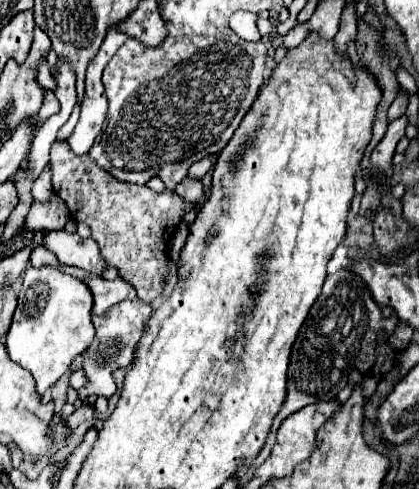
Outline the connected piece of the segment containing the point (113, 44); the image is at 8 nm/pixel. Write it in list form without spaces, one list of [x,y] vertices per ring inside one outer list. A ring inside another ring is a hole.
[[[115,27],[109,29],[99,53],[93,57],[93,61],[87,67],[87,81],[85,81],[85,99],[81,103],[81,119],[73,131],[73,135],[67,139],[75,155],[89,153],[95,137],[101,133],[103,119],[107,113],[107,97],[101,85],[101,75],[109,59],[115,55],[115,51],[127,41],[129,37],[125,33],[119,33]]]

